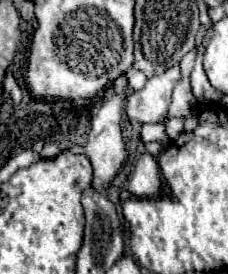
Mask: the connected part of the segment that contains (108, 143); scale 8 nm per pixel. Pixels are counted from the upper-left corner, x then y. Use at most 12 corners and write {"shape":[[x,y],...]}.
{"shape":[[128,72],[112,82],[92,118],[86,154],[100,192],[114,180],[126,148],[122,118]]}

